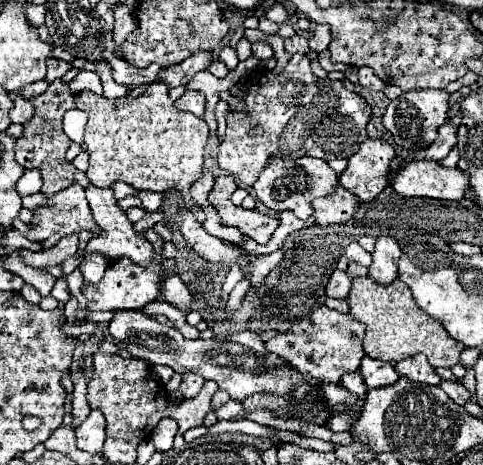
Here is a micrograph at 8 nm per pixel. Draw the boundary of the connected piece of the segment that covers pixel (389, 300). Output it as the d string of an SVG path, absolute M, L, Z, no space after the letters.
M354 277L348 303L350 315L366 325L364 351L368 357L394 365L414 353L424 353L432 367L450 369L458 363L464 345L452 339L442 323L432 319L418 307L418 303L414 303L410 289L400 279L394 279L394 283L390 285L380 285L370 277Z

